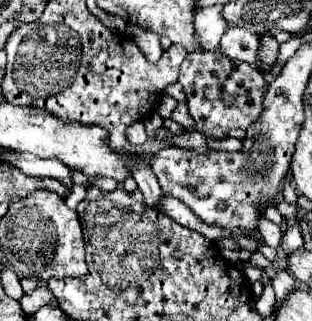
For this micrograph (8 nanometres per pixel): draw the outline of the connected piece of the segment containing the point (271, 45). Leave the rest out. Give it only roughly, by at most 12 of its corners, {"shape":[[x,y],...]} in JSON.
{"shape":[[270,32],[260,36],[260,60],[264,60],[262,74],[272,72],[278,58],[276,38]]}

